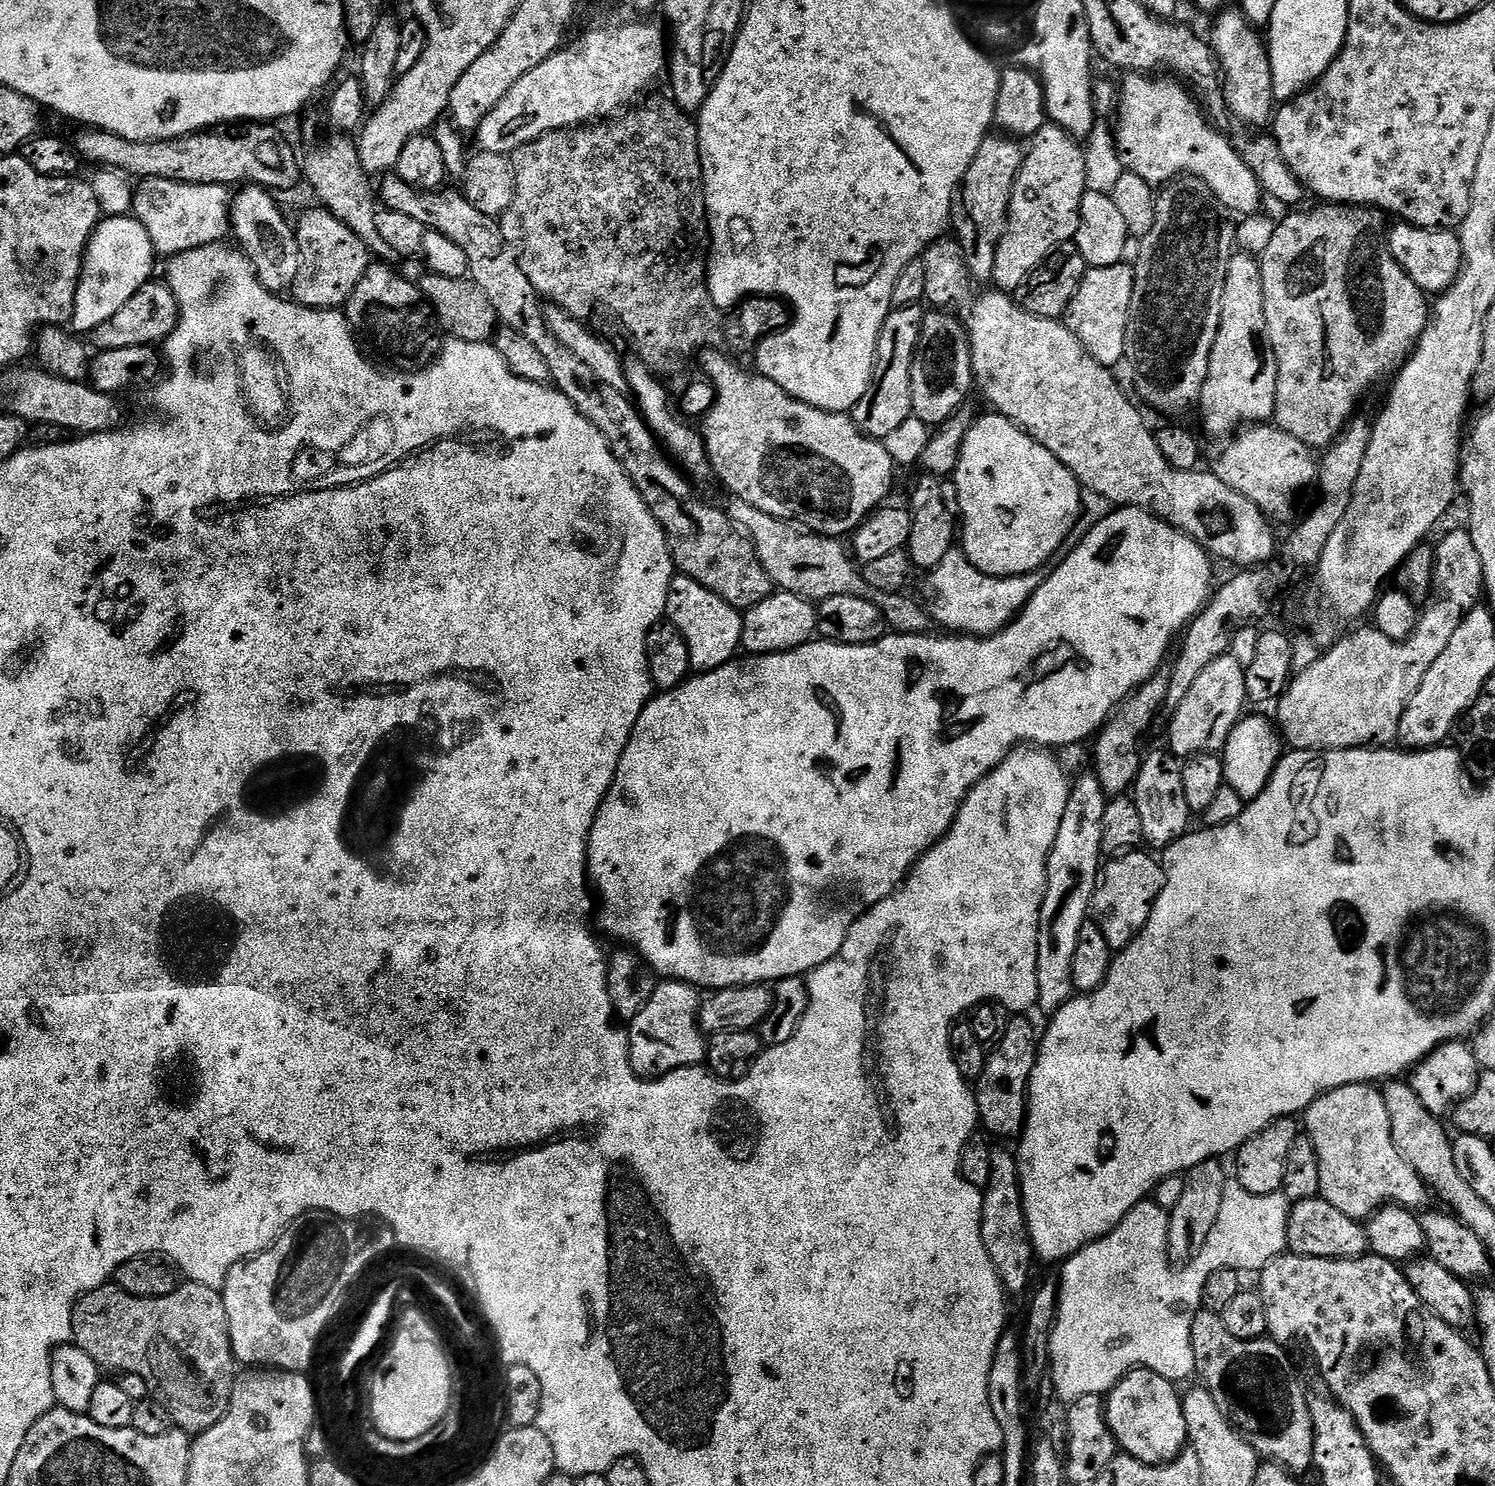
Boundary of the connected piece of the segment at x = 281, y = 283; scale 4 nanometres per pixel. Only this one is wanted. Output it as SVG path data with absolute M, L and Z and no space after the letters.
M244 186L230 200L230 232L239 251L247 256L256 270L256 280L268 292L284 294L291 289L300 269L300 251L293 225L284 221L271 191L259 186Z

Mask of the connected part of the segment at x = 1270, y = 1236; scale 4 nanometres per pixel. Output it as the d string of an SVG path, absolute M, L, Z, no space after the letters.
M1229 1182L1224 1185L1222 1210L1218 1210L1218 1218L1206 1242L1181 1272L1168 1269L1169 1213L1155 1202L1134 1206L1134 1210L1122 1218L1120 1225L1109 1236L1086 1245L1063 1261L1064 1281L1058 1284L1060 1311L1056 1313L1056 1325L1048 1344L1050 1384L1055 1395L1064 1402L1081 1400L1083 1396L1103 1397L1127 1372L1136 1368L1149 1368L1173 1382L1181 1382L1188 1375L1191 1377L1196 1370L1196 1359L1190 1313L1203 1305L1206 1278L1210 1278L1214 1270L1223 1268L1259 1270L1276 1256L1285 1255L1288 1248L1288 1215L1291 1212L1292 1204L1283 1191L1259 1196L1250 1194L1241 1184Z

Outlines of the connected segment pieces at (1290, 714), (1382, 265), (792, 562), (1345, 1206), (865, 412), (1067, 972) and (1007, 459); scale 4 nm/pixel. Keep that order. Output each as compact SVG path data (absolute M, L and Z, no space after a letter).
M1440 600L1429 612L1424 612L1421 616L1419 613L1414 631L1407 640L1386 638L1386 634L1382 634L1375 626L1364 628L1353 636L1341 635L1340 639L1321 655L1320 660L1314 662L1314 666L1303 669L1289 683L1288 691L1275 705L1278 731L1287 747L1298 752L1335 752L1391 745L1388 743L1395 741L1400 735L1400 719L1410 698L1414 698L1418 686L1422 686L1426 670L1430 670L1430 666L1434 666L1434 661L1441 656L1442 650L1450 646L1452 634L1448 630L1455 628L1457 623L1458 616L1452 613L1451 606Z
M1320 206L1313 212L1296 212L1284 221L1280 220L1274 230L1274 236L1263 255L1259 257L1260 281L1264 295L1264 313L1268 327L1268 346L1276 356L1276 415L1275 427L1282 429L1286 434L1298 438L1298 442L1307 444L1309 449L1324 450L1348 426L1353 419L1356 403L1371 390L1375 384L1387 385L1408 363L1420 335L1428 327L1430 319L1430 304L1427 304L1425 293L1414 284L1407 274L1400 268L1388 250L1386 243L1386 227L1379 211L1367 206Z
M734 500L731 501L731 506L728 506L728 513L732 519L733 528L736 532L742 533L751 543L752 548L755 550L756 559L759 561L761 567L763 568L764 572L767 574L769 578L771 578L772 583L775 587L778 587L783 592L792 593L795 596L802 597L802 599L806 600L809 603L819 604L824 600L829 600L832 597L860 597L863 600L870 601L874 606L879 608L881 616L884 617L885 625L897 635L923 635L927 633L932 626L931 617L928 615L927 611L920 605L920 607L916 604L915 600L908 597L907 593L894 593L894 594L881 594L878 590L872 590L870 587L866 586L866 582L864 580L863 575L859 572L859 569L856 569L852 566L849 558L846 556L843 548L839 545L841 544L839 541L829 537L817 536L815 533L809 532L799 532L797 527L786 523L783 520L778 520L773 518L773 516L762 514L758 509L751 507L746 503L742 503L740 501Z
M1351 1084L1322 1094L1302 1113L1302 1128L1314 1142L1318 1154L1319 1199L1330 1202L1334 1210L1342 1210L1352 1220L1367 1221L1377 1208L1385 1204L1399 1204L1402 1208L1420 1210L1430 1196L1424 1179L1400 1155L1392 1137L1390 1114L1386 1110L1383 1091L1372 1084Z
M913 306L889 312L880 337L876 339L876 364L872 368L872 381L866 394L862 394L862 398L850 413L856 427L874 440L883 442L912 416L908 387L912 356L916 353L916 343L920 337L920 323L926 315L925 309L922 309L923 307Z
M1095 771L1084 772L1070 784L1066 814L1058 826L1058 838L1048 859L1048 885L1040 907L1038 930L1038 998L1039 1011L1053 1014L1073 999L1072 967L1078 934L1089 919L1096 885L1102 875L1102 818L1105 817L1109 797L1102 790Z
M991 414L992 416L984 416L980 421L973 423L969 427L968 433L964 435L964 444L960 448L960 461L954 473L954 483L956 485L956 493L958 494L958 502L960 503L959 519L964 520L964 545L962 551L967 556L968 561L974 565L980 572L985 572L988 576L1021 576L1027 572L1041 571L1049 563L1049 560L1056 552L1061 550L1068 537L1076 531L1076 525L1081 517L1081 495L1082 485L1077 480L1075 474L1070 471L1062 462L1058 462L1049 452L1043 450L1035 450L1036 452L1027 452L1024 449L1026 445L1025 433L1021 432L1015 424L1011 424L1004 416L999 414Z

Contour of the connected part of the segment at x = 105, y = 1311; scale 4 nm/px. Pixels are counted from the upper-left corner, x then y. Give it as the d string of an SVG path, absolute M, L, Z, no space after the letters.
M191 1282L177 1286L162 1298L127 1296L115 1286L95 1288L81 1296L72 1307L72 1340L101 1369L113 1368L116 1374L142 1378L151 1399L157 1400L168 1412L171 1423L181 1433L199 1434L210 1430L224 1414L230 1396L228 1360L233 1359L232 1341L228 1338L228 1319L224 1317L224 1302L215 1288L204 1288Z

